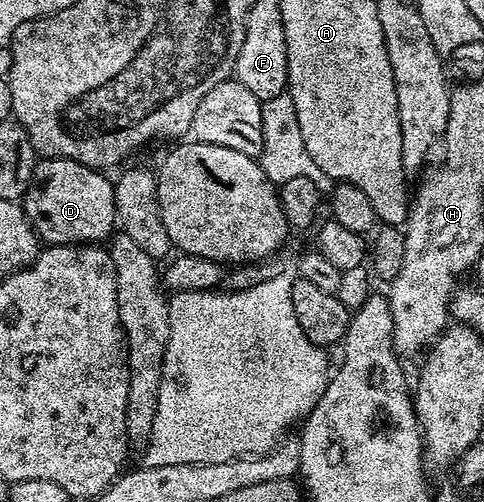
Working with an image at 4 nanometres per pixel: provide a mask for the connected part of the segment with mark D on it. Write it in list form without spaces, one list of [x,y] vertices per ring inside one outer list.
[[[39,159],[34,165],[34,177],[24,197],[25,214],[38,233],[39,241],[50,246],[109,241],[116,228],[116,217],[114,185],[111,177],[106,176],[109,175],[97,168],[77,164],[74,160]]]

